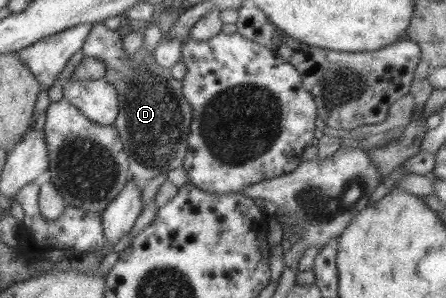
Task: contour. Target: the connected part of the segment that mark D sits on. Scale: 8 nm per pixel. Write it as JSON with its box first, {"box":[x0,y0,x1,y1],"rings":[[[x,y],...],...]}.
{"box":[80,24,192,183],"rings":[[[103,24],[92,25],[80,52],[84,58],[98,58],[104,66],[103,79],[110,85],[114,85],[117,95],[117,116],[113,122],[113,128],[122,141],[122,148],[126,153],[130,177],[136,182],[144,183],[160,174],[168,174],[170,171],[182,168],[185,159],[189,133],[189,124],[192,118],[192,108],[182,95],[181,82],[172,80],[170,69],[158,67],[154,63],[152,52],[140,48],[138,52],[128,57],[122,49],[123,32],[108,30]]]}

